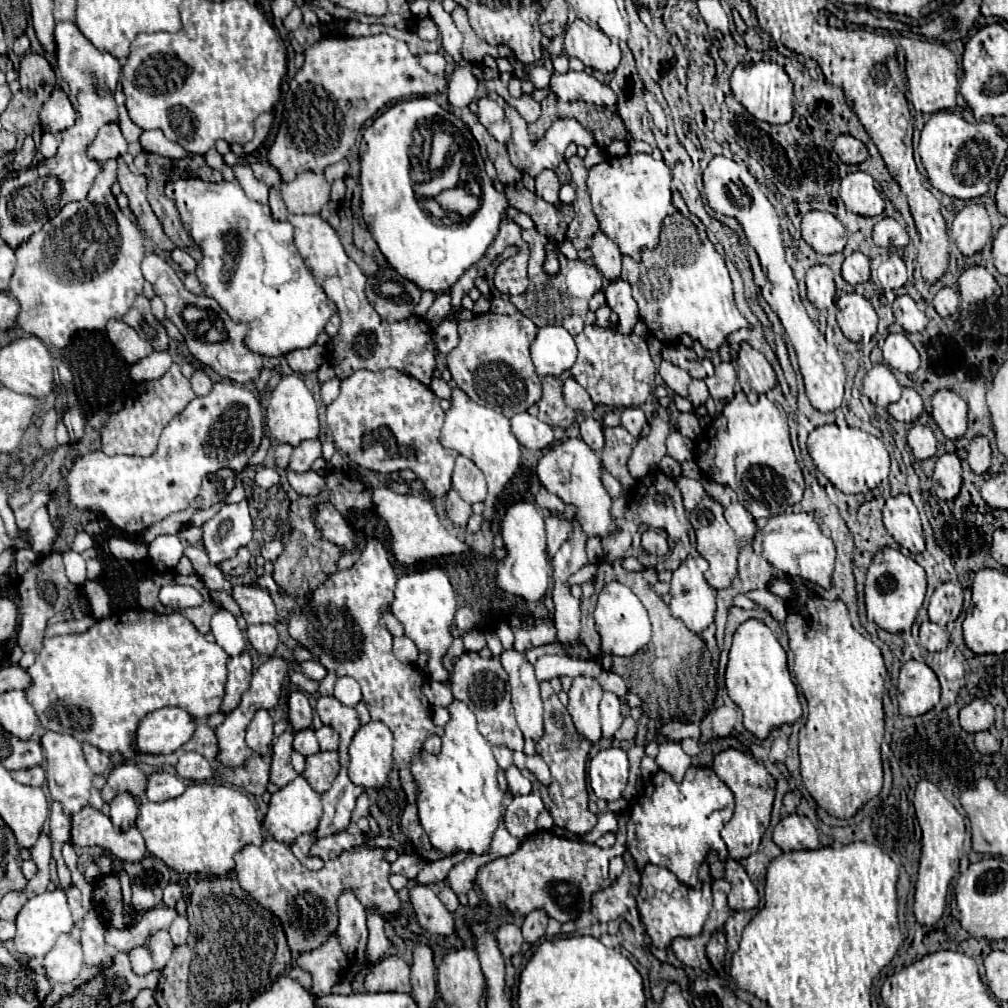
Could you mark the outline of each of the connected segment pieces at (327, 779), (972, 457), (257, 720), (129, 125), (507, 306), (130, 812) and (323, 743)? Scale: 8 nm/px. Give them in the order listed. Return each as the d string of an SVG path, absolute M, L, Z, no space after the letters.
M318 752L306 758L304 778L314 788L314 792L322 794L330 790L330 784L338 776L338 768L340 768L338 752Z
M974 436L968 448L968 464L976 474L984 474L990 468L990 442L986 436Z
M258 710L246 730L246 744L258 752L258 754L266 754L270 750L270 744L274 740L274 732L272 732L272 718L268 714L268 710Z
M120 105L118 111L120 114L120 130L122 130L122 134L124 134L126 142L138 142L138 138L140 138L142 130L140 130L132 120L130 120L130 116L128 115L128 110L126 110L125 105Z
M498 296L498 298L492 298L492 308L490 310L496 312L496 314L514 314L516 306L506 296Z
M122 792L114 796L114 800L110 802L110 818L114 826L120 830L132 826L136 820L136 814L138 814L138 802L130 792Z
M322 726L316 730L316 738L320 742L320 750L336 750L338 748L338 732L330 726Z

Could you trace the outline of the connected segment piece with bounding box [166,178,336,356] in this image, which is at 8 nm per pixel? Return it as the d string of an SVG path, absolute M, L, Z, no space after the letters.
M180 178L166 184L166 196L174 200L184 228L204 254L204 258L198 262L196 276L206 296L214 298L234 322L242 322L248 326L244 338L246 346L264 356L284 356L286 352L292 352L296 348L312 346L318 334L324 330L328 318L336 312L336 306L326 296L324 288L314 280L312 272L306 268L292 238L292 224L276 222L270 214L270 208L266 204L250 200L236 180L202 182L198 178Z

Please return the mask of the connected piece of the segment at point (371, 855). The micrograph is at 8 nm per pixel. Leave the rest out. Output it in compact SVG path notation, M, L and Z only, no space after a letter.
M266 838L260 846L248 844L234 854L236 862L234 872L238 884L256 902L272 910L282 920L290 950L294 954L300 954L322 946L328 940L328 936L336 932L338 926L336 898L344 888L354 890L354 894L364 906L376 908L386 918L400 910L398 894L388 884L390 864L382 858L382 854L384 854L382 848L346 850L338 858L328 860L322 870L312 872L306 866L302 866L302 862L292 854L290 846L274 838Z

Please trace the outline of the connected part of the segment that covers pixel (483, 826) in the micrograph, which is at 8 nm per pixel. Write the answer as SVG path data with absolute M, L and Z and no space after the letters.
M454 700L448 710L452 718L444 728L442 750L438 754L430 754L420 748L410 762L420 824L432 846L448 858L458 852L486 854L494 832L504 818L504 792L496 780L500 768L494 760L490 742L478 732L476 716L468 706Z

